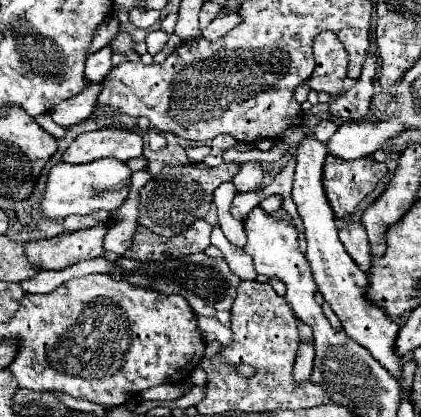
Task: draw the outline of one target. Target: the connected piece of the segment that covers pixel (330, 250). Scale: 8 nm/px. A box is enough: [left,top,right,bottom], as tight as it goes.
[293,136,401,378]

